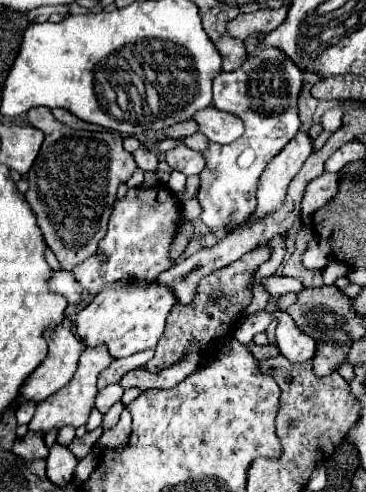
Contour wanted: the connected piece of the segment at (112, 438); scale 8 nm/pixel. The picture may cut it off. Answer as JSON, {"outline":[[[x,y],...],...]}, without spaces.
{"outline":[[[125,409],[125,411],[123,411],[123,415],[121,415],[121,419],[119,419],[119,423],[117,423],[113,429],[105,431],[105,433],[99,437],[99,441],[97,441],[97,443],[99,443],[101,447],[107,447],[107,449],[125,447],[125,445],[127,445],[129,435],[131,435],[131,423],[133,423],[131,413]]]}

